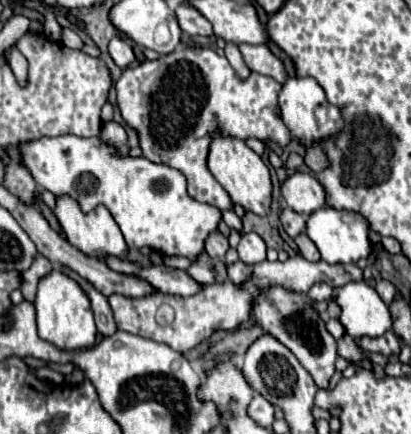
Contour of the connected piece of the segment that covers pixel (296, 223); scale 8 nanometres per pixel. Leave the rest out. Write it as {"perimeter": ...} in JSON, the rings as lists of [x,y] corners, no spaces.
{"perimeter":[[[283,207],[281,209],[279,221],[281,221],[281,225],[283,225],[283,229],[285,229],[285,233],[289,237],[295,237],[295,235],[299,235],[299,233],[305,231],[305,217],[299,215],[299,213],[295,213],[289,207]]]}

